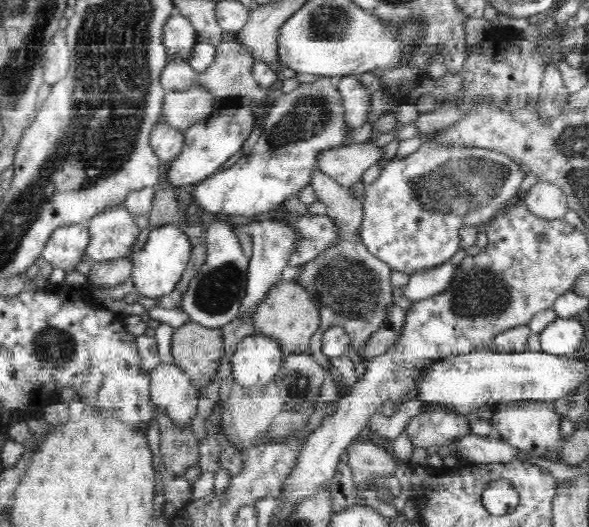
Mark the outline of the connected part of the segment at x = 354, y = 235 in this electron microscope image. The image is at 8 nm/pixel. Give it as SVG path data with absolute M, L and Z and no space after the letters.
M316 166L309 169L308 183L313 188L316 199L323 201L326 216L335 226L338 239L319 251L319 255L315 255L313 259L301 263L301 273L294 281L305 290L311 303L317 306L318 330L324 332L333 326L343 328L343 333L347 334L346 349L353 349L355 356L367 368L375 359L366 351L367 344L386 325L388 315L396 306L391 285L391 273L394 269L386 261L373 255L361 242L363 210L349 188L337 183Z

